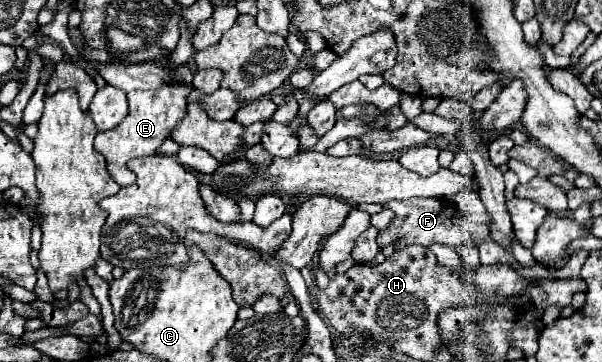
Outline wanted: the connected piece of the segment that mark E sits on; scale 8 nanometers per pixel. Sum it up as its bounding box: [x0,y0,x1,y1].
[96,84,190,186]

